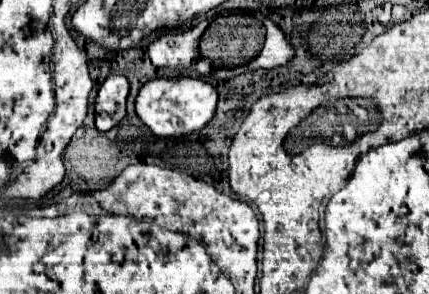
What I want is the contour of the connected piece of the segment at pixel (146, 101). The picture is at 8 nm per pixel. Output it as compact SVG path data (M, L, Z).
M179 76L179 78L153 78L141 86L135 110L137 116L151 128L155 136L175 136L175 134L187 134L201 130L215 114L217 106L217 90L199 78Z

